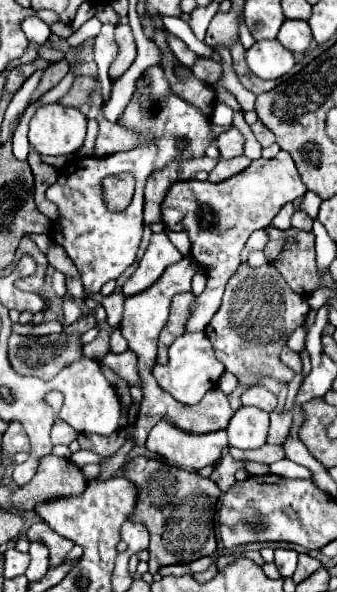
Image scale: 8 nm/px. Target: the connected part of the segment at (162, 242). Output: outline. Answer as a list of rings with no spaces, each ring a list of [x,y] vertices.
[[[165,232],[153,234],[151,244],[141,258],[137,270],[133,276],[123,284],[123,294],[125,296],[135,296],[143,290],[147,290],[153,282],[159,280],[159,276],[165,272],[167,266],[175,264],[181,260],[181,252],[173,246],[173,242],[167,238]]]

